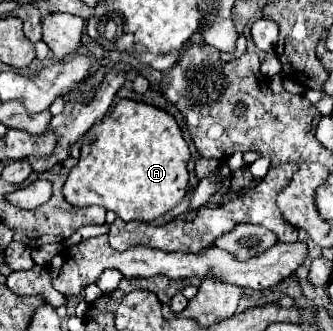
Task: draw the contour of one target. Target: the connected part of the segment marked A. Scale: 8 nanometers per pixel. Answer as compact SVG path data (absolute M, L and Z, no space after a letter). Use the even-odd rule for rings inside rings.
M121 98L117 100L113 112L95 124L81 140L81 158L79 164L69 172L69 178L63 186L63 194L73 206L103 206L105 210L113 210L121 220L143 220L151 222L155 218L165 216L177 204L183 202L189 184L187 162L191 160L189 146L183 138L183 130L177 120L163 108L153 104Z

